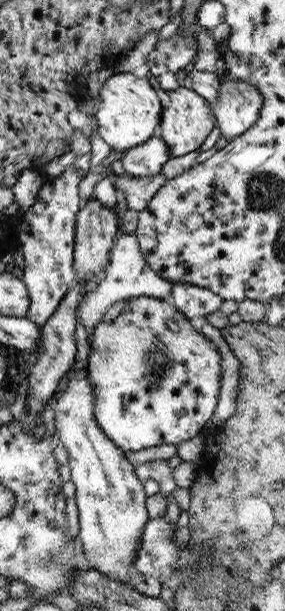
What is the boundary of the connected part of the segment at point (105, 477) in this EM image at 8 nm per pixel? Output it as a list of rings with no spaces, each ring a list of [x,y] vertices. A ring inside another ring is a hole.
[[[88,365],[74,369],[68,387],[55,406],[56,436],[68,449],[72,481],[77,487],[81,533],[79,542],[88,562],[101,573],[129,584],[132,559],[137,561],[144,525],[148,521],[144,485],[121,446],[102,428],[97,416],[96,388]]]

